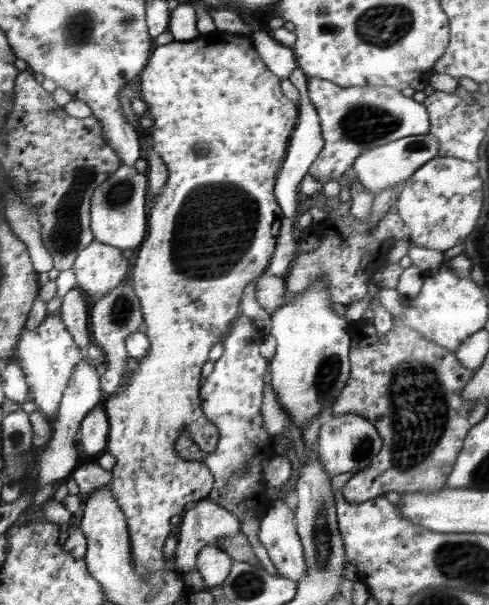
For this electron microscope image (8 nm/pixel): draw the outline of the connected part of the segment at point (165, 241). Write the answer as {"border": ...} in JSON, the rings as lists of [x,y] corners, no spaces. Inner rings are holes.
{"border":[[[215,30],[209,34],[199,34],[199,37],[191,41],[173,41],[163,46],[155,47],[154,54],[147,61],[147,66],[139,74],[136,87],[147,107],[147,116],[154,120],[153,149],[161,160],[165,162],[168,168],[168,184],[158,197],[153,201],[150,215],[150,233],[147,234],[147,240],[142,242],[142,246],[135,252],[135,260],[132,265],[132,275],[129,281],[135,282],[135,290],[139,290],[139,298],[143,298],[142,314],[147,314],[147,325],[145,327],[147,338],[151,347],[143,359],[139,359],[137,369],[131,371],[131,377],[127,377],[127,385],[118,393],[111,395],[105,403],[102,403],[109,420],[109,432],[106,442],[105,453],[115,458],[113,462],[115,467],[111,469],[112,481],[110,482],[111,491],[118,499],[119,506],[125,512],[126,521],[129,523],[130,538],[133,540],[134,564],[137,566],[137,572],[151,573],[155,569],[165,568],[163,566],[163,542],[171,534],[172,525],[169,524],[171,516],[185,512],[187,502],[197,502],[211,492],[213,484],[213,474],[203,462],[197,460],[182,460],[175,452],[175,441],[181,431],[187,431],[191,435],[193,442],[199,446],[201,452],[209,454],[218,446],[221,438],[221,432],[218,427],[201,412],[201,400],[199,400],[199,384],[201,384],[201,369],[207,362],[209,351],[213,345],[221,342],[227,336],[231,329],[233,320],[239,314],[239,302],[243,296],[243,289],[255,277],[262,276],[265,270],[270,266],[271,259],[275,250],[275,234],[279,234],[279,228],[282,228],[281,220],[283,214],[279,205],[275,201],[274,187],[275,176],[279,172],[279,166],[285,158],[289,136],[297,124],[297,104],[284,96],[281,90],[281,80],[278,75],[273,74],[263,62],[262,56],[254,46],[254,42],[246,35],[233,34],[229,31]],[[177,272],[185,278],[183,284],[177,280]]]}

